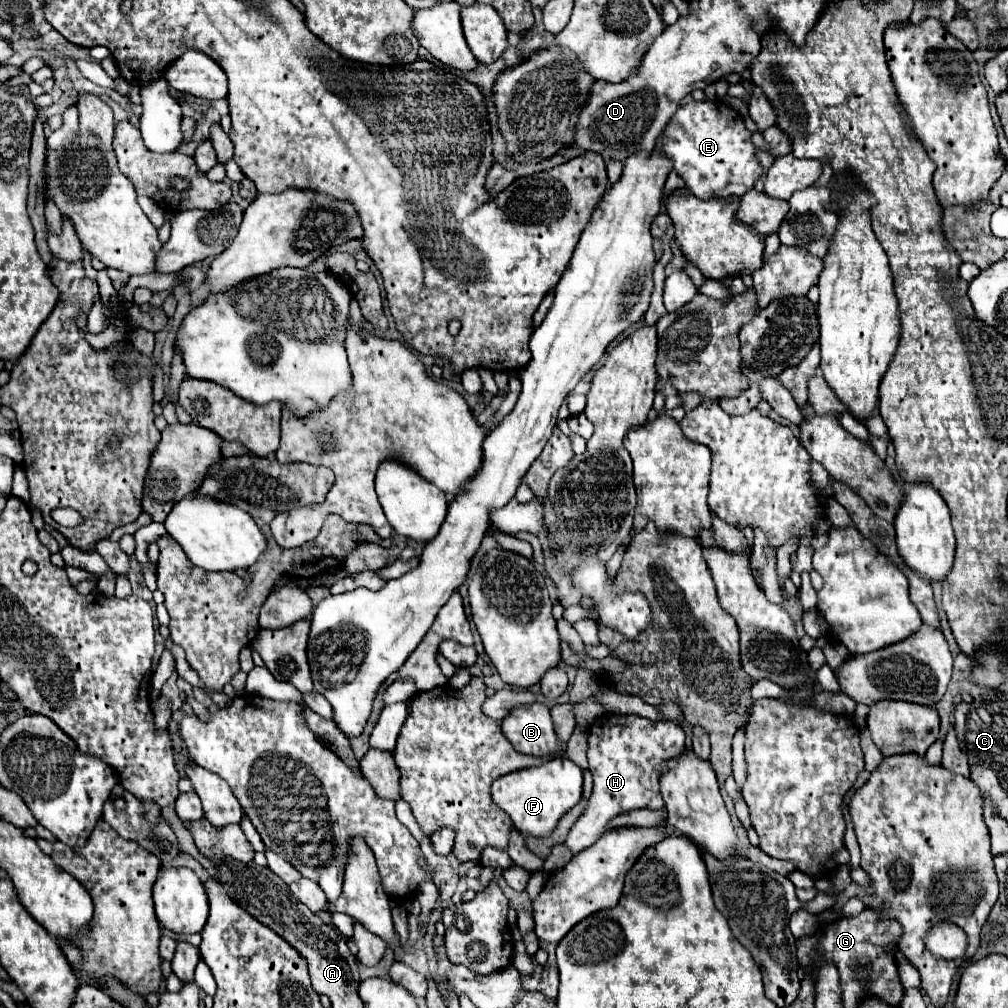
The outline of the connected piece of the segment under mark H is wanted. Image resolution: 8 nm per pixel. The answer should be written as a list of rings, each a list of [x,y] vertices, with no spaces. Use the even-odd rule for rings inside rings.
[[[602,715],[602,717],[598,717],[598,721],[594,721],[590,725],[590,737],[588,737],[588,763],[590,763],[590,773],[594,777],[594,791],[592,791],[586,811],[572,825],[566,841],[564,841],[564,845],[572,851],[572,855],[594,845],[610,829],[610,821],[614,817],[634,811],[634,809],[660,809],[664,805],[664,799],[660,793],[660,765],[664,761],[680,757],[682,753],[684,753],[684,731],[682,731],[682,727],[676,727],[674,723],[650,721],[650,719],[644,719],[638,715]]]

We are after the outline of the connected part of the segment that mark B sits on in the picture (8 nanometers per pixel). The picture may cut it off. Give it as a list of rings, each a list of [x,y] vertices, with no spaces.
[[[542,703],[518,707],[502,721],[502,733],[512,747],[520,753],[534,757],[560,757],[566,753],[566,745],[558,741],[550,711]]]

